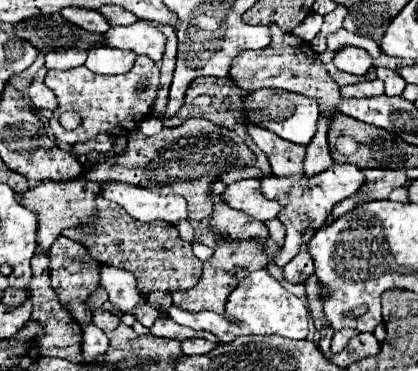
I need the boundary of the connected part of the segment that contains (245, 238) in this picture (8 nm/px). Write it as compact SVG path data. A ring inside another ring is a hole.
M216 180L209 193L209 198L214 205L212 217L210 217L210 225L212 229L216 229L216 233L222 237L216 253L210 261L204 263L204 273L198 281L196 287L188 289L188 291L174 291L172 293L172 301L186 309L186 311L218 311L224 315L224 303L230 295L230 289L236 287L236 283L240 283L244 279L244 275L256 271L256 269L264 269L268 263L266 253L262 251L264 241L268 239L268 229L262 221L242 213L242 211L234 211L232 207L226 207L226 203L220 201L220 193L224 191L226 185L221 180Z

